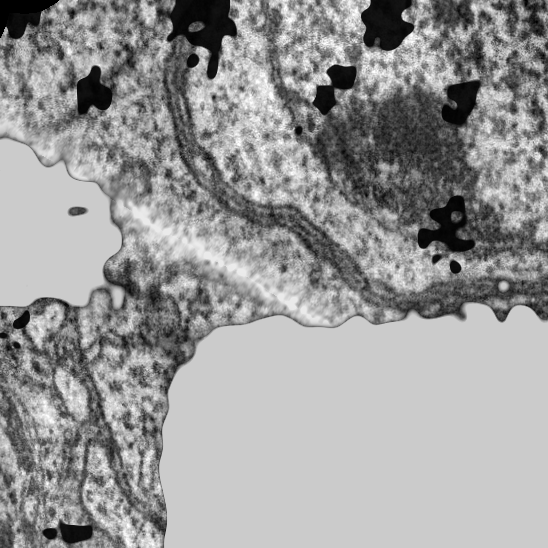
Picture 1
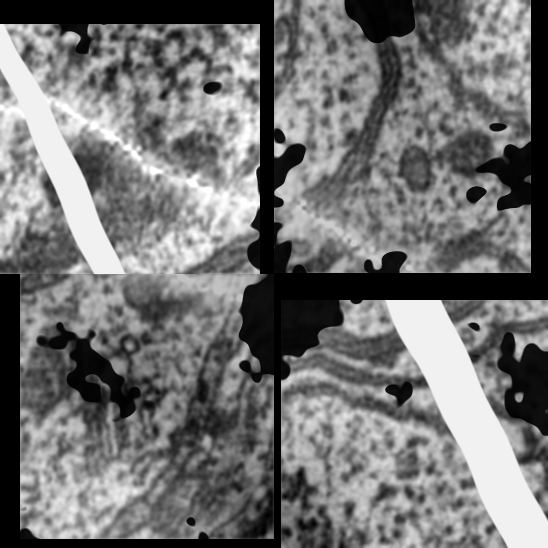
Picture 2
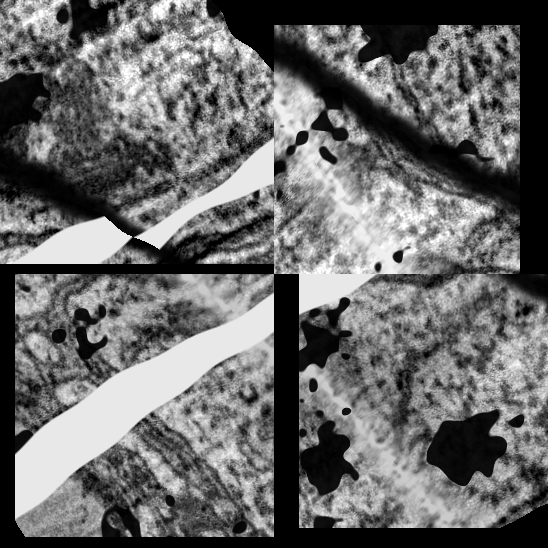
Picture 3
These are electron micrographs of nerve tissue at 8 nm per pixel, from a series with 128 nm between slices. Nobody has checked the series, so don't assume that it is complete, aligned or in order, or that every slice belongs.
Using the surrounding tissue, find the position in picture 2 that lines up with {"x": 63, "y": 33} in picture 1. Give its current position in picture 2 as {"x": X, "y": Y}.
{"x": 487, "y": 34}

